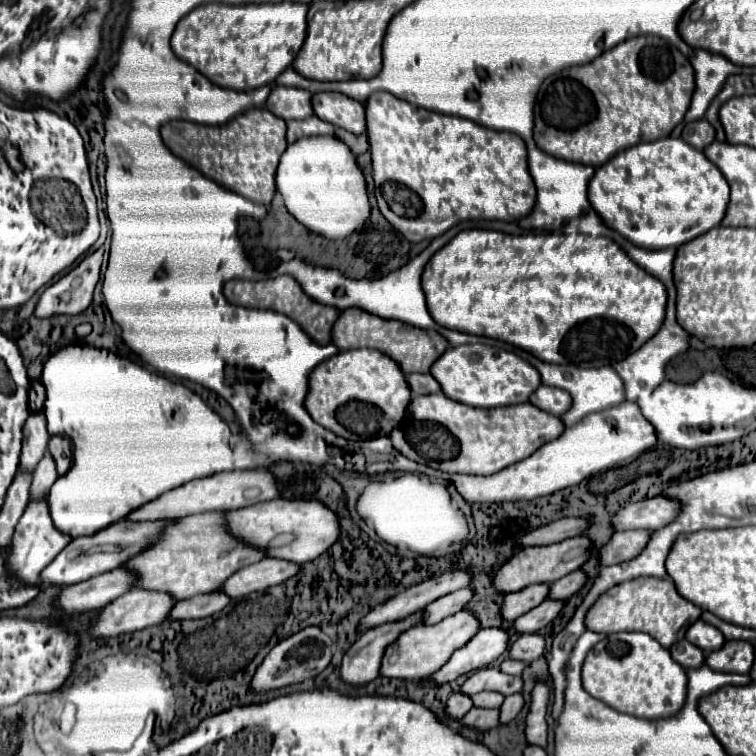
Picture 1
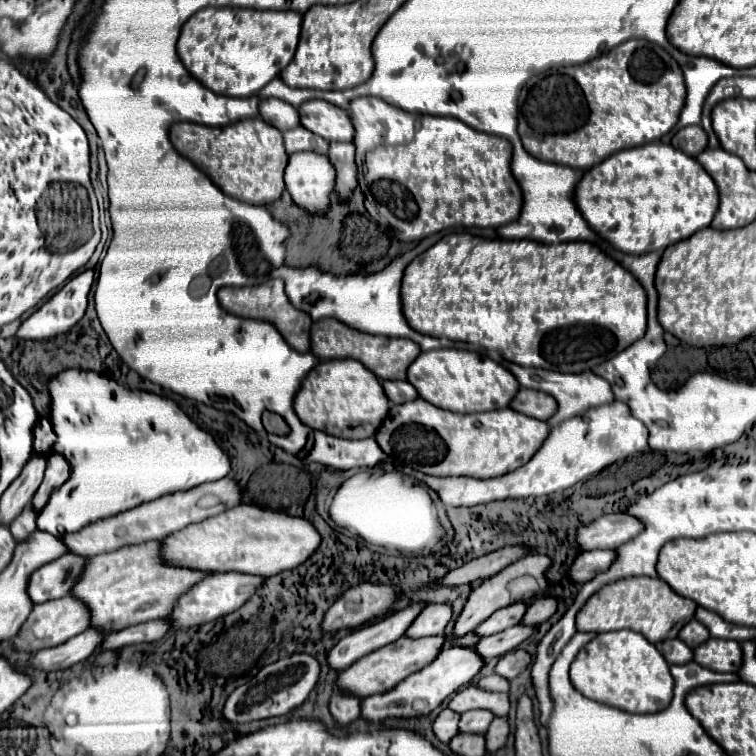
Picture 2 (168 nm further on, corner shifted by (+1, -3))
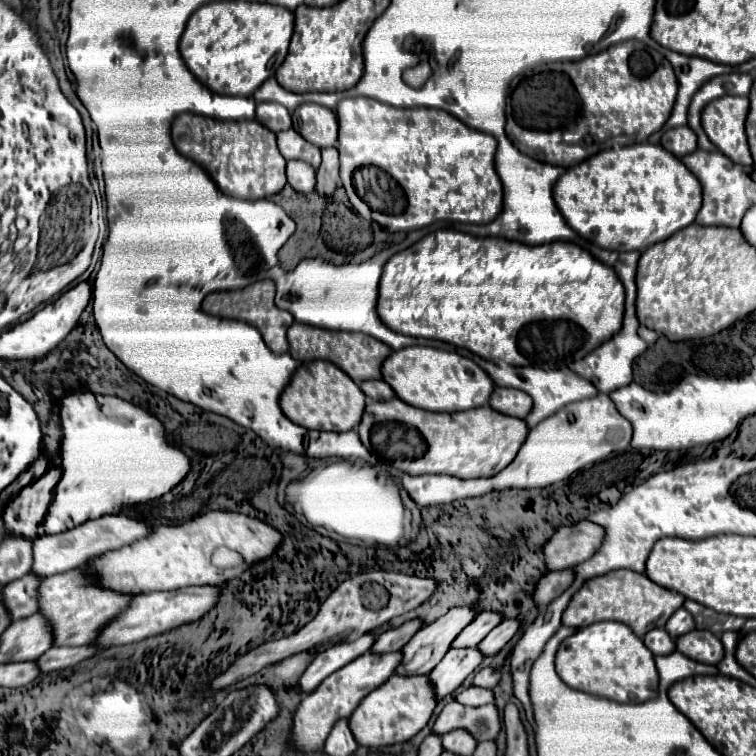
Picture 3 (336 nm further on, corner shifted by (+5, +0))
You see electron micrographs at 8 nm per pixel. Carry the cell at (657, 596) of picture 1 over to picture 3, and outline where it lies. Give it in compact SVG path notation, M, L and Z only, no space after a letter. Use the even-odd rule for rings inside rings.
M629 569L611 571L607 575L599 575L589 579L571 599L569 607L563 613L563 625L573 629L589 627L597 621L619 621L631 627L637 637L643 637L651 629L661 629L669 621L669 617L681 609L685 597L681 593L669 591L657 583L653 583L647 575L635 573Z

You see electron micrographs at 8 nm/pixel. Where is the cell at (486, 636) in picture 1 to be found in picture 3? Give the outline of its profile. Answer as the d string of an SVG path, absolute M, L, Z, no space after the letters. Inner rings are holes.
M393 675L381 687L371 691L359 707L349 717L349 727L355 739L365 747L385 747L393 743L403 743L411 739L417 731L421 731L435 705L435 687L429 675Z

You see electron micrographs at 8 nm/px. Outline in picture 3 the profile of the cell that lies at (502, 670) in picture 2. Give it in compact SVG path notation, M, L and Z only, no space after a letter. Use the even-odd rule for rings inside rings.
M483 667L483 669L475 675L473 683L479 685L479 687L491 687L491 689L493 689L493 687L499 683L499 679L501 679L501 671L497 671L497 669L493 669L493 667Z

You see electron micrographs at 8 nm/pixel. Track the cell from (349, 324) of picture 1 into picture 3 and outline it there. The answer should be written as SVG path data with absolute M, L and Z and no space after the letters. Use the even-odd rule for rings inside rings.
M293 323L287 331L289 339L289 353L293 359L299 361L315 361L315 359L327 359L341 367L349 377L355 379L355 383L363 383L367 379L381 379L381 363L387 359L387 355L393 351L383 341L369 337L365 333L347 333L347 331L331 331L321 329L313 325Z

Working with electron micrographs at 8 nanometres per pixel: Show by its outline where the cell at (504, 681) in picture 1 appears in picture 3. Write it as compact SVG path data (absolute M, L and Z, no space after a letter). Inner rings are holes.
M455 699L449 701L443 711L439 713L433 731L439 735L445 735L453 729L467 729L477 741L497 739L497 733L501 729L499 721L499 709L495 703L489 703L485 707L461 707Z

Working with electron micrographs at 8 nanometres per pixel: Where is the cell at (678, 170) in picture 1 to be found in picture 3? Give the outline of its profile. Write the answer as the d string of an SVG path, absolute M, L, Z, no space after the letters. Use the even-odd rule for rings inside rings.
M629 145L601 151L571 167L553 187L565 221L603 249L645 251L691 225L701 209L701 183L679 157L659 145Z

